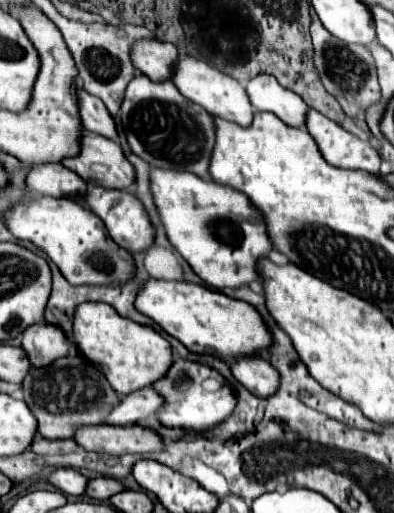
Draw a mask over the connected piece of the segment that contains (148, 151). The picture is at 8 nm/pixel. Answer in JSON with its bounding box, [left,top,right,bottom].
[119,74,215,180]

